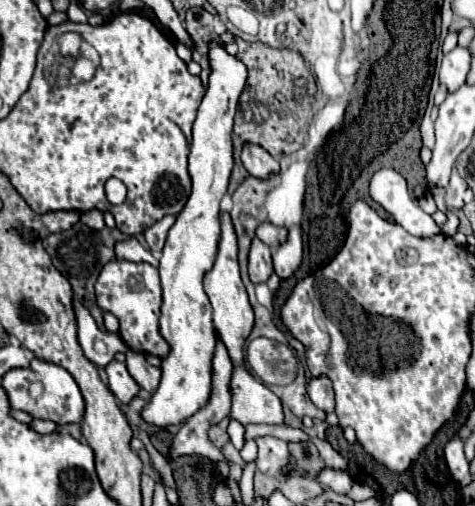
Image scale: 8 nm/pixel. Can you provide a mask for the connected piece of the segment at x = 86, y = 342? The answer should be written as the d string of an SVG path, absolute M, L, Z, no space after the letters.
M73 301L75 313L77 313L77 327L79 327L79 343L83 347L83 353L87 359L91 359L99 369L103 369L109 361L113 361L113 355L119 351L127 351L127 345L121 341L117 333L99 331L89 311L79 303Z

